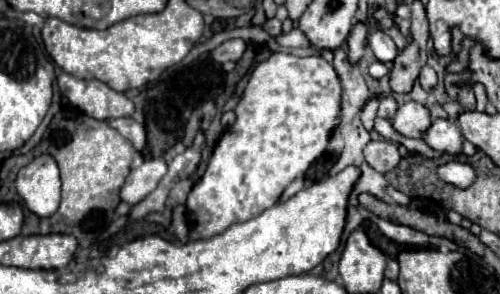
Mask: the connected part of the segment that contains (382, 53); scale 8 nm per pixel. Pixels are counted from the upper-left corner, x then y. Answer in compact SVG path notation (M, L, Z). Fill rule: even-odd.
M372 30L370 38L368 38L368 44L370 44L370 48L374 50L374 56L380 62L392 62L398 54L394 40L384 30Z

